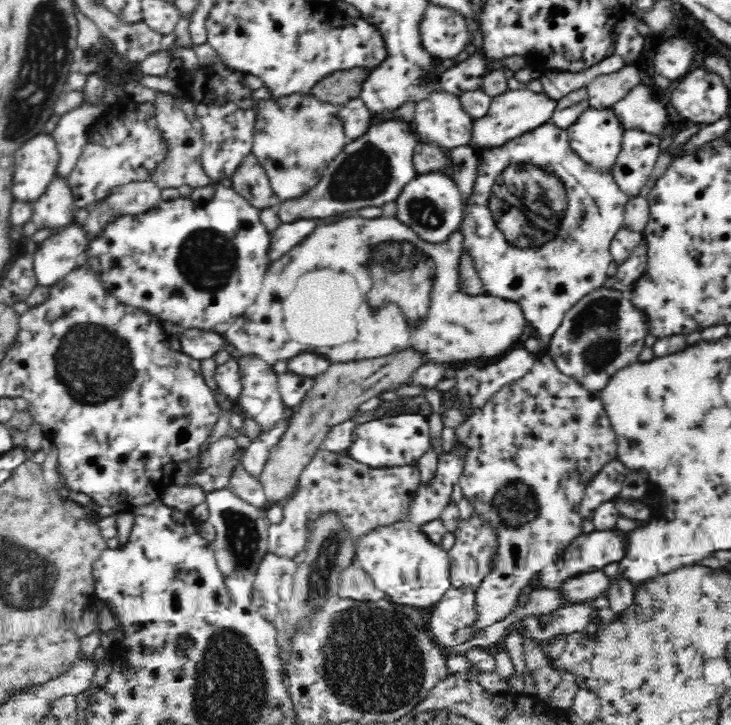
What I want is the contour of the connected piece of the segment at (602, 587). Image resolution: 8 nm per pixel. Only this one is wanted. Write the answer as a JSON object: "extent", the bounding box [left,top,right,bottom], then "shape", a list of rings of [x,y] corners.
{"extent":[560,569,614,603],"shape":[[[600,569],[576,576],[576,578],[568,580],[565,586],[560,589],[565,594],[565,600],[582,603],[584,600],[606,596],[613,580],[614,578],[606,576]]]}

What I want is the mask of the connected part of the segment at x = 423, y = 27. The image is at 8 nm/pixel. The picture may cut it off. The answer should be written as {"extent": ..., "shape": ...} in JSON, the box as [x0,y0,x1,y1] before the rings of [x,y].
{"extent":[418,4,470,60],"shape":[[[434,4],[423,13],[418,31],[426,52],[440,60],[454,59],[470,44],[464,16]]]}

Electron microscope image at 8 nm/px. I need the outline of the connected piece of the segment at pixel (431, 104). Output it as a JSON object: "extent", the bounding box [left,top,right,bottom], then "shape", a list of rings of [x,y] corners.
{"extent":[412,89,472,150],"shape":[[[440,89],[434,90],[424,100],[417,102],[415,111],[412,129],[418,136],[418,142],[431,143],[443,147],[445,150],[454,149],[458,146],[468,146],[472,118],[462,109],[460,99],[456,95]]]}

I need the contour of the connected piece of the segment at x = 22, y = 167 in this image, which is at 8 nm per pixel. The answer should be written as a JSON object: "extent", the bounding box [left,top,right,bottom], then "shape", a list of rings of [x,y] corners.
{"extent":[14,132,59,203],"shape":[[[46,132],[24,144],[16,152],[14,200],[32,203],[46,192],[46,188],[57,175],[59,152],[56,142]]]}

